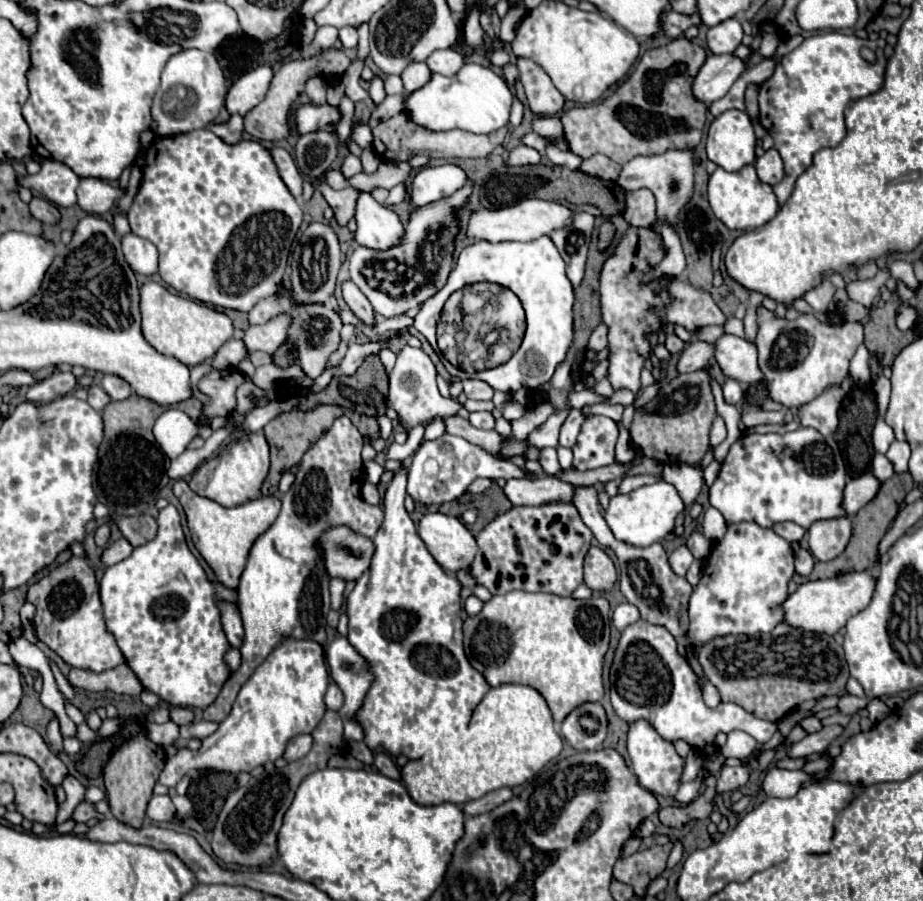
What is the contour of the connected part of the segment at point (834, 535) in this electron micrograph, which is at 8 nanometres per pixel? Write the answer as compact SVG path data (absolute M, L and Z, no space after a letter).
M851 517L821 519L807 529L809 551L819 561L831 561L843 553L851 537Z

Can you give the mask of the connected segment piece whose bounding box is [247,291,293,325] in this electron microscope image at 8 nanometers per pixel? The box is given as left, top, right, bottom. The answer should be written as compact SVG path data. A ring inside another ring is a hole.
M291 291L287 293L277 293L265 301L259 301L251 311L249 311L249 325L261 325L265 321L269 321L269 317L275 317L277 313L281 313L281 309L293 309L291 303Z

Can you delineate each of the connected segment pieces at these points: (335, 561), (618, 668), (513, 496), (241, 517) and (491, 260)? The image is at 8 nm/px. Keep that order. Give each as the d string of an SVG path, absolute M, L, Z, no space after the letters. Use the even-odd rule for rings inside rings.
M337 525L321 533L315 543L321 549L329 579L357 581L371 565L375 553L373 539L353 531L347 525Z
M641 619L623 629L609 677L611 705L619 719L627 723L645 719L663 739L683 739L691 747L699 747L703 755L715 751L715 735L721 731L729 733L733 729L741 729L747 731L758 743L765 743L777 730L777 723L757 719L735 703L729 703L729 707L709 709L701 697L699 677L677 653L677 641L673 639L673 635L667 629L649 625Z
M509 479L503 493L513 505L543 505L549 501L573 501L573 485L545 479Z
M183 479L175 481L173 493L179 499L179 503L187 515L187 525L191 531L191 539L195 539L195 547L199 541L199 553L215 571L217 581L235 589L237 581L241 577L241 569L245 567L245 557L249 555L253 541L265 529L269 529L269 525L277 519L277 513L281 509L281 501L275 495L261 495L261 497L251 499L251 501L237 505L237 507L223 507L207 497L197 495L195 491L191 491L187 481L183 481Z
M547 235L529 243L475 241L459 253L445 287L441 287L431 299L423 303L421 311L415 315L413 327L419 333L423 333L423 337L439 355L451 376L461 380L481 379L487 385L491 385L495 391L503 391L503 393L517 391L521 387L537 389L553 377L555 367L565 359L567 349L573 341L573 287L565 275L565 261L561 259L557 247ZM478 282L499 283L501 287L511 289L523 303L527 315L527 329L519 351L505 365L468 374L451 365L443 357L437 345L436 330L441 311L450 295L466 285Z

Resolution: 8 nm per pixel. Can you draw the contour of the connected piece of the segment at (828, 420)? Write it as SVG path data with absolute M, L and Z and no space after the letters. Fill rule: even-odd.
M839 385L829 387L821 397L817 397L815 401L811 401L809 405L803 405L799 409L801 425L813 427L821 435L831 435L837 429L837 423L839 423L837 411L839 411L841 399L844 397L845 393Z

